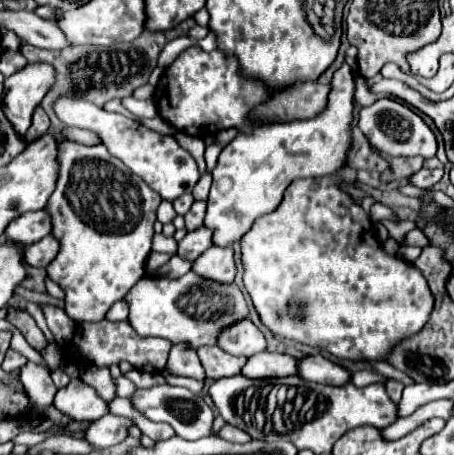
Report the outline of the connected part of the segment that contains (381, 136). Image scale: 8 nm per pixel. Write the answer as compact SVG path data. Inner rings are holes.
M384 97L384 99L378 99L370 107L362 107L358 127L362 129L366 139L388 157L416 157L416 155L420 155L424 159L430 159L436 155L436 149L438 149L436 137L434 137L432 129L422 121L422 117L418 117L410 107L406 107L394 99Z

